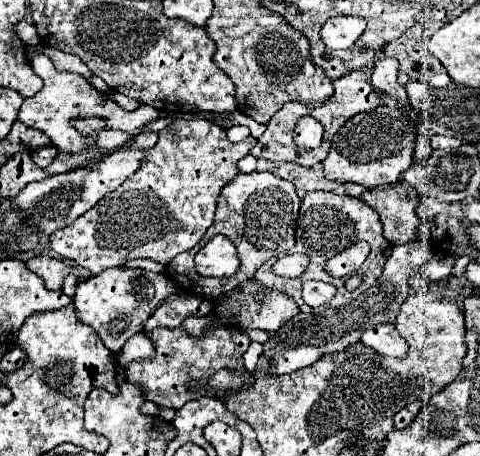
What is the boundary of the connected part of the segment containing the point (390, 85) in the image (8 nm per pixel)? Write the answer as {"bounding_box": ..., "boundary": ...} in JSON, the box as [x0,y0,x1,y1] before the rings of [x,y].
{"bounding_box":[370,56,408,106],"boundary":[[[384,56],[384,58],[380,58],[374,64],[372,80],[370,82],[372,82],[372,86],[376,90],[394,96],[400,106],[408,106],[408,102],[406,102],[406,90],[404,90],[404,86],[400,86],[396,82],[396,74],[398,74],[398,60],[390,58],[390,56]]]}

